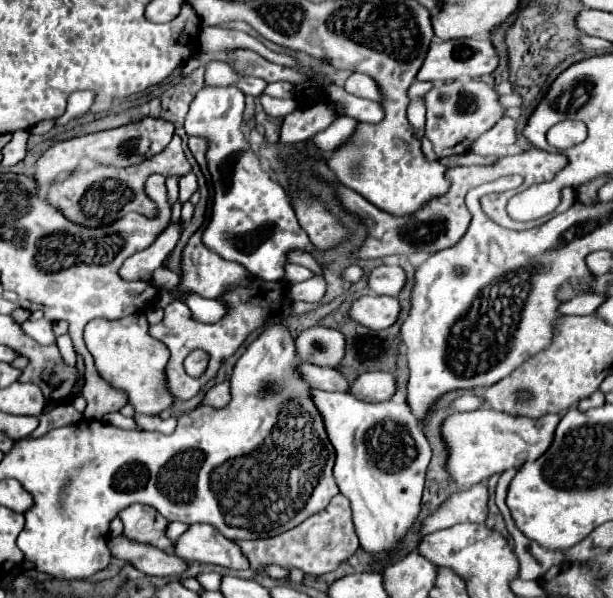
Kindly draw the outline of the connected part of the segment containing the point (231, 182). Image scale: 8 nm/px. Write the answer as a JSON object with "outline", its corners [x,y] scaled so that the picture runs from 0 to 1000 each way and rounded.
{"outline":[[[331,145],[302,196],[305,226],[328,226],[341,236],[338,269],[351,313],[351,339],[344,370],[331,390],[331,406],[357,423],[364,433],[396,440],[413,463],[429,470],[458,470],[465,423],[471,416],[504,420],[507,406],[501,390],[488,380],[481,353],[455,306],[445,306],[423,279],[416,253],[400,239],[393,222],[396,206],[396,166],[393,149],[370,145]]]}

